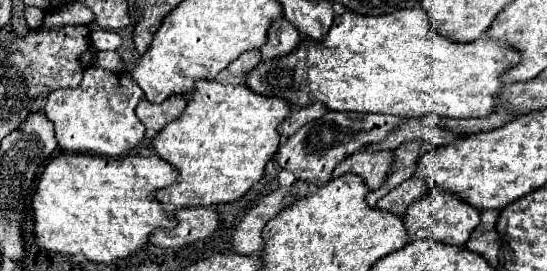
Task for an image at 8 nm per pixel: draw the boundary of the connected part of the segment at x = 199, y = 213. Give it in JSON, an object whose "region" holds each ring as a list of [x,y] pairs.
{"region":[[[184,207],[174,211],[178,225],[172,231],[156,231],[152,245],[156,247],[182,247],[210,237],[222,227],[220,213],[212,207]]]}

